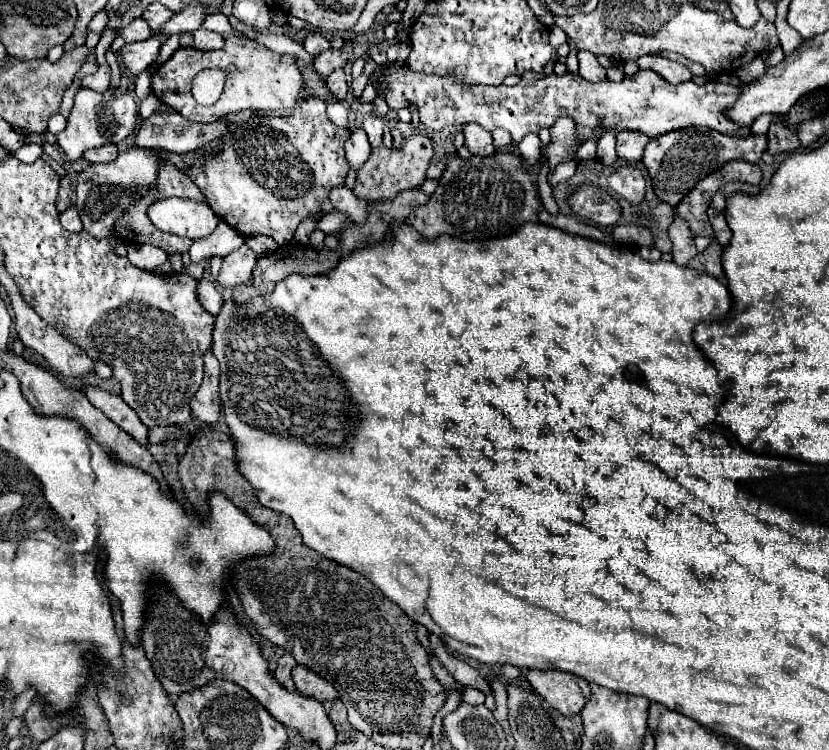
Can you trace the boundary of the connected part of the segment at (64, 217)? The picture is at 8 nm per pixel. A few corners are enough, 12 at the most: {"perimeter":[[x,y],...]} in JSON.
{"perimeter":[[74,207],[60,213],[60,223],[70,233],[82,231]]}

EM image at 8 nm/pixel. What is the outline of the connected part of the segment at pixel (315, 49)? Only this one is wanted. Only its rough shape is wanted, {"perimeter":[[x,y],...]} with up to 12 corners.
{"perimeter":[[308,33],[306,51],[312,57],[332,43],[322,33]]}

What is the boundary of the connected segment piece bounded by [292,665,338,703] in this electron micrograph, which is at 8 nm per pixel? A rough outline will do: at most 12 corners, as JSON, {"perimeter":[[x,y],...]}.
{"perimeter":[[294,667],[296,691],[320,703],[338,699],[326,679]]}

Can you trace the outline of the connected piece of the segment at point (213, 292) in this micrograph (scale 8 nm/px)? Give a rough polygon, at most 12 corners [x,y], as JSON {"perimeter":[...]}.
{"perimeter":[[198,281],[198,299],[212,315],[224,303],[216,285]]}

